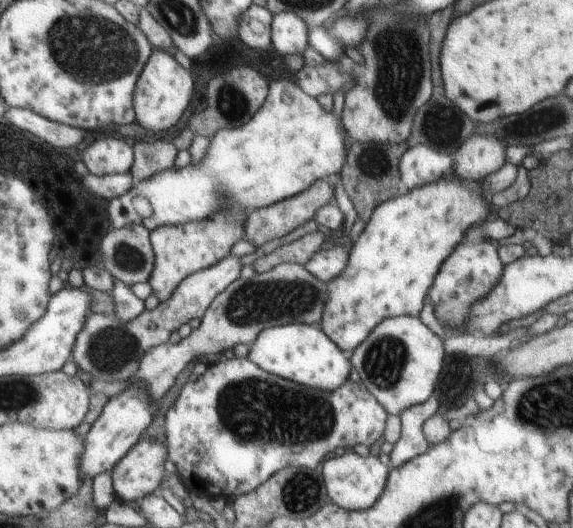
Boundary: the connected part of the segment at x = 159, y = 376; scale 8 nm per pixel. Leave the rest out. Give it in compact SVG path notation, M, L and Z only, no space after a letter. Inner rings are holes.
M285 262L268 272L256 273L249 279L239 277L217 294L199 328L191 332L189 337L181 339L178 344L168 341L148 350L131 380L111 383L91 379L85 381L91 393L103 392L109 399L123 391L131 382L145 382L152 400L159 405L160 399L175 383L176 377L193 359L209 353L221 354L239 344L251 345L260 331L271 326L292 323L319 325L327 300L328 285L301 264Z

